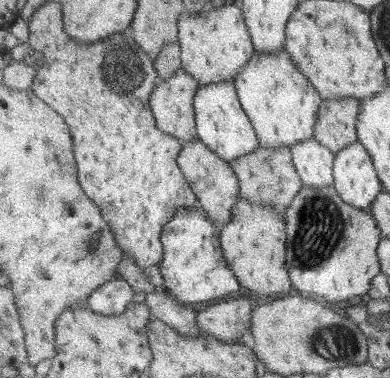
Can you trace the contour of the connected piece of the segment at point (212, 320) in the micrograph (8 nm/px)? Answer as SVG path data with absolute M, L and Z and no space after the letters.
M249 295L234 296L200 310L198 322L205 335L237 342L243 331L251 331L254 309Z

